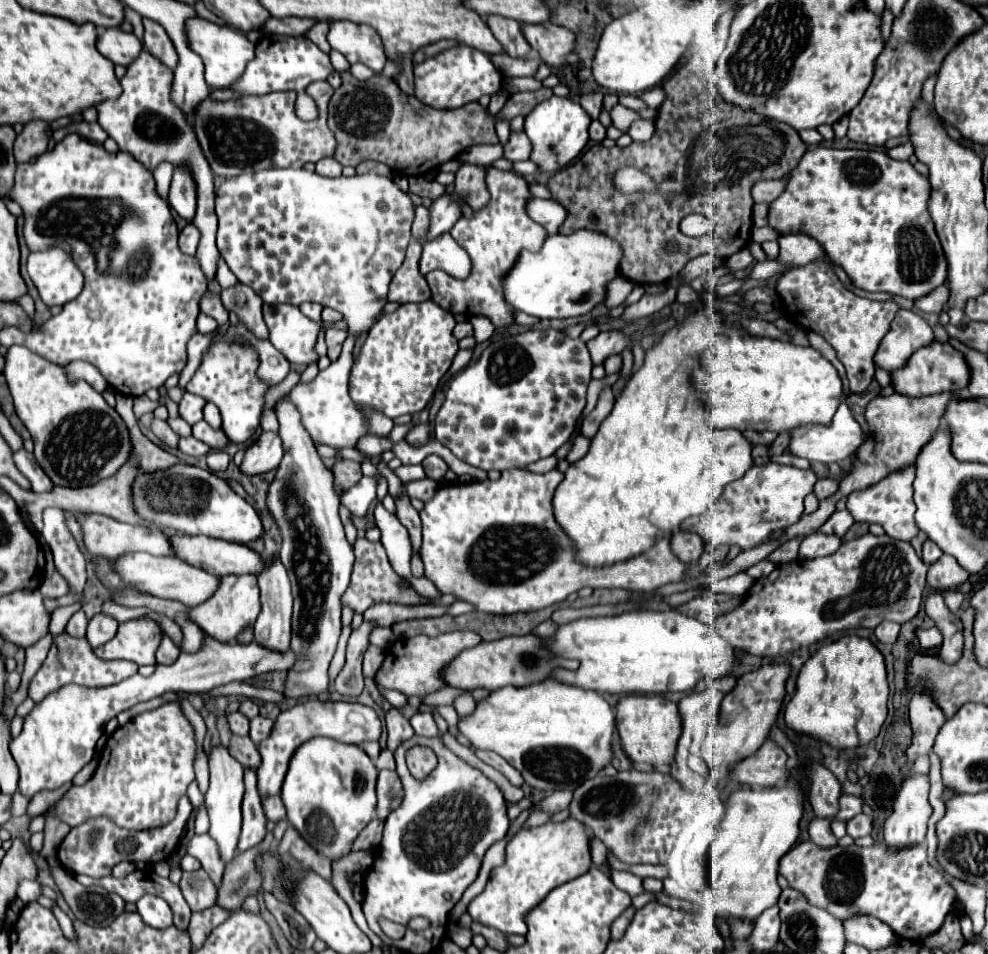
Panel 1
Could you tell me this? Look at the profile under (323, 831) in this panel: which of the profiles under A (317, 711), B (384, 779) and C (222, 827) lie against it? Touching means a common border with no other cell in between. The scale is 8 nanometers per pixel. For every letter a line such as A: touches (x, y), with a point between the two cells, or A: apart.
A: touches (304, 742)
B: touches (376, 794)
C: apart

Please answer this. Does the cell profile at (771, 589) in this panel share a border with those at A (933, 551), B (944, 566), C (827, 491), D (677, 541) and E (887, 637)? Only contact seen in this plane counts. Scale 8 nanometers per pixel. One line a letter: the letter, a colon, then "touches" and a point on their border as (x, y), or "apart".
A: touches (923, 561)
B: touches (926, 575)
C: apart
D: apart
E: touches (887, 621)

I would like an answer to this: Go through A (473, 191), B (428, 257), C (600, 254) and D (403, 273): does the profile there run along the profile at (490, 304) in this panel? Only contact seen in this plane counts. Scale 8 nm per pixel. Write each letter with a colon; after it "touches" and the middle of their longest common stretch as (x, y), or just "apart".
A: touches (487, 191)
B: touches (465, 252)
C: touches (511, 266)
D: touches (428, 286)

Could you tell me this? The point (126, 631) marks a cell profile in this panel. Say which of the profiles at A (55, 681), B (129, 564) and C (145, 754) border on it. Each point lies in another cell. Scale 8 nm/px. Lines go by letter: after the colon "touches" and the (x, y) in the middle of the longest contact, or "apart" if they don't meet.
A: touches (114, 659)
B: apart
C: apart

